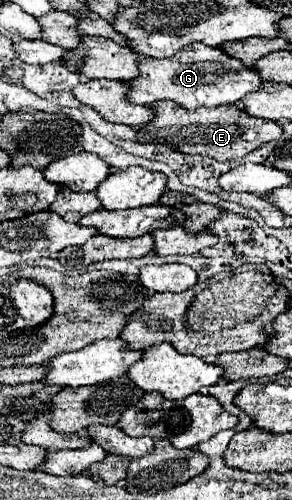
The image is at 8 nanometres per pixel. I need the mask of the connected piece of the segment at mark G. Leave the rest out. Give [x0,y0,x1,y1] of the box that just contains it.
[127,43,261,109]

